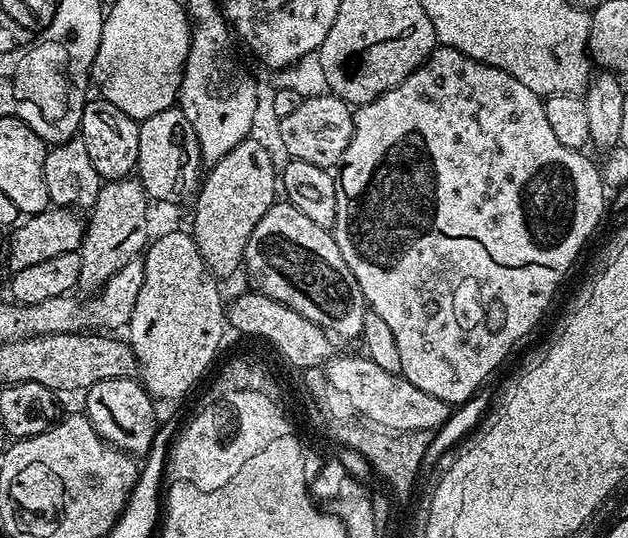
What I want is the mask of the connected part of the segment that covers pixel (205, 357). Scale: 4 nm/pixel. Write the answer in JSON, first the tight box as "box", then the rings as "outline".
{"box":[127,231,227,400],"outline":[[[169,231],[148,244],[144,252],[146,272],[143,287],[136,298],[134,312],[127,324],[127,342],[135,353],[139,368],[139,382],[154,400],[181,399],[201,378],[213,363],[227,332],[227,303],[221,300],[218,280],[207,269],[192,234],[185,231]]]}

